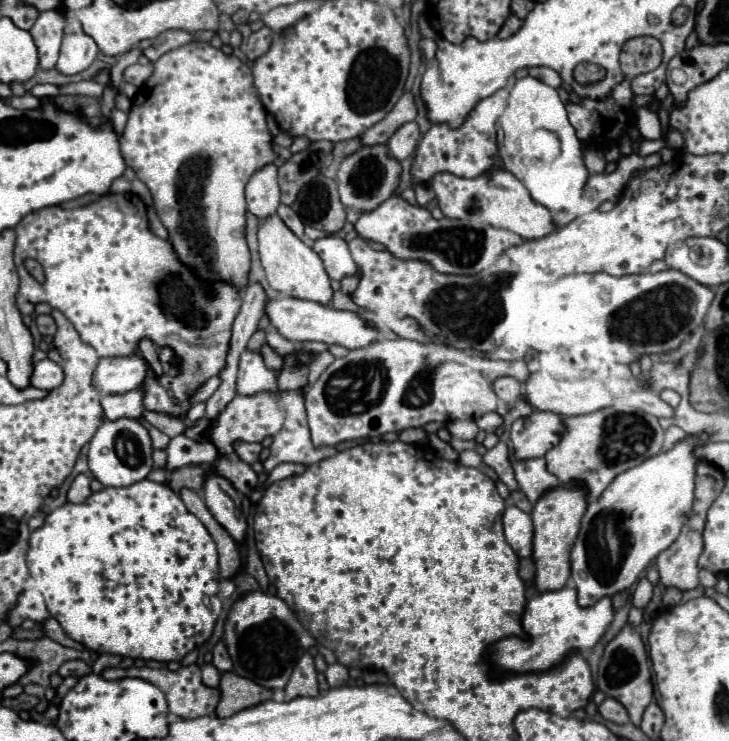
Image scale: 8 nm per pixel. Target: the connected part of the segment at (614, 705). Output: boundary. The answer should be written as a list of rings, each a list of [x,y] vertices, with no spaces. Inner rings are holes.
[[[605,698],[605,702],[599,706],[599,712],[605,720],[611,720],[615,724],[627,724],[629,722],[629,716],[627,716],[625,708],[613,698]]]

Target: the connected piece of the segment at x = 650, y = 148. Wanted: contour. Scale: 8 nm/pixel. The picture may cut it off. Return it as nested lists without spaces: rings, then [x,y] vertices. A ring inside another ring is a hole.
[[[643,140],[643,142],[639,144],[639,154],[641,154],[641,156],[649,156],[649,154],[659,152],[661,148],[663,148],[661,140]]]

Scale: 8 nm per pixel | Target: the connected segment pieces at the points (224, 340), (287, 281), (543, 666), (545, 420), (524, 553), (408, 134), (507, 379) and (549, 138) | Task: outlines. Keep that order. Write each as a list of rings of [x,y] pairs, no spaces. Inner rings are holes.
[[[105,194],[101,200],[79,206],[73,210],[65,210],[59,206],[53,208],[41,208],[37,212],[31,212],[25,216],[17,228],[17,240],[21,240],[21,290],[19,294],[25,296],[29,302],[39,304],[45,302],[51,308],[61,310],[67,320],[75,326],[79,332],[81,340],[89,346],[93,346],[99,354],[99,358],[107,356],[133,356],[139,354],[139,342],[143,338],[149,338],[153,344],[159,348],[167,346],[175,352],[177,356],[177,374],[175,376],[161,376],[157,378],[155,372],[149,368],[145,380],[141,382],[143,390],[143,408],[151,412],[161,412],[167,416],[175,416],[185,420],[187,410],[189,410],[189,392],[199,390],[211,376],[217,376],[225,368],[225,358],[229,350],[229,336],[231,336],[231,324],[241,308],[241,296],[239,290],[227,282],[217,282],[215,292],[215,304],[197,304],[193,302],[195,308],[195,322],[193,326],[187,326],[179,320],[169,320],[159,304],[159,292],[157,292],[157,282],[167,280],[171,276],[179,276],[179,270],[191,270],[181,260],[177,260],[177,254],[173,252],[173,246],[169,240],[163,240],[153,234],[149,228],[147,220],[147,206],[143,200],[133,194]],[[27,258],[35,258],[45,272],[43,284],[39,284],[23,266]]]
[[[273,214],[267,216],[265,220],[259,222],[259,256],[261,256],[261,264],[265,268],[267,274],[267,282],[273,290],[281,292],[281,294],[289,294],[295,298],[303,298],[303,300],[313,300],[319,304],[329,304],[333,290],[329,284],[329,276],[323,268],[321,258],[303,242],[299,240],[287,226],[285,222]]]
[[[565,586],[553,592],[541,592],[527,602],[523,616],[523,630],[531,640],[523,638],[505,638],[491,648],[491,664],[497,672],[541,672],[561,662],[567,652],[579,648],[581,652],[593,648],[603,636],[605,628],[613,622],[613,602],[609,596],[601,598],[597,604],[583,608],[577,604],[577,590]]]
[[[535,412],[515,420],[511,428],[513,454],[519,460],[545,456],[545,452],[561,440],[561,432],[565,432],[561,420],[563,418],[555,412]]]
[[[507,506],[503,514],[505,538],[511,548],[521,558],[529,558],[533,552],[533,522],[527,512],[521,512],[517,506]]]
[[[409,122],[409,124],[403,124],[389,140],[389,150],[391,150],[391,156],[395,156],[397,160],[405,160],[409,154],[415,152],[417,148],[417,138],[421,136],[419,132],[419,126],[415,122]]]
[[[501,376],[501,378],[497,378],[495,382],[493,382],[493,390],[495,390],[495,394],[501,398],[501,400],[505,400],[505,402],[515,402],[519,396],[521,396],[521,382],[517,382],[517,380],[513,380],[511,376]]]
[[[539,130],[535,132],[535,140],[539,142],[539,158],[545,160],[545,162],[551,162],[559,156],[559,140],[553,132],[547,132],[547,130]]]

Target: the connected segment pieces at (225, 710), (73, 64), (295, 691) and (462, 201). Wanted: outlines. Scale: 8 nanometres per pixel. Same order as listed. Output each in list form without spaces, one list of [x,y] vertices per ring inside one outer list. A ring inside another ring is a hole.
[[[233,672],[221,674],[221,700],[217,706],[217,716],[233,716],[243,708],[251,708],[255,704],[261,704],[273,696],[273,690],[261,688],[259,684],[253,684],[253,680],[237,676]]]
[[[73,16],[67,20],[65,36],[61,44],[61,54],[57,60],[57,70],[63,74],[77,74],[91,66],[97,58],[99,48],[91,36],[85,36],[81,22]]]
[[[303,654],[285,688],[285,700],[293,700],[297,696],[317,696],[317,694],[319,686],[317,686],[317,670],[313,666],[313,656]]]
[[[491,168],[477,178],[459,178],[449,172],[439,172],[431,178],[431,186],[437,194],[439,208],[447,218],[481,220],[495,228],[505,228],[519,234],[525,240],[537,240],[555,230],[551,212],[531,200],[527,188],[505,168]]]

